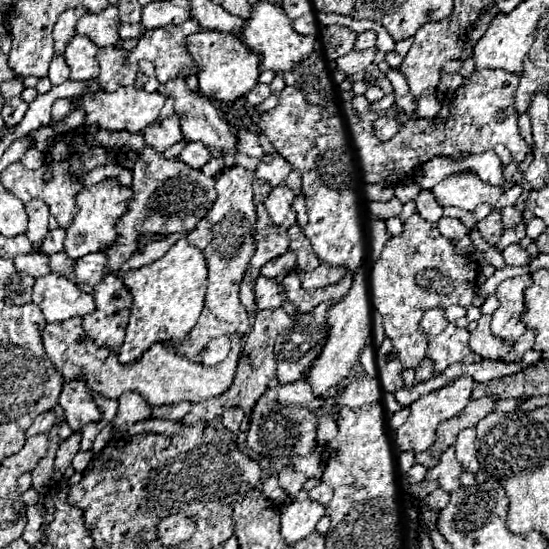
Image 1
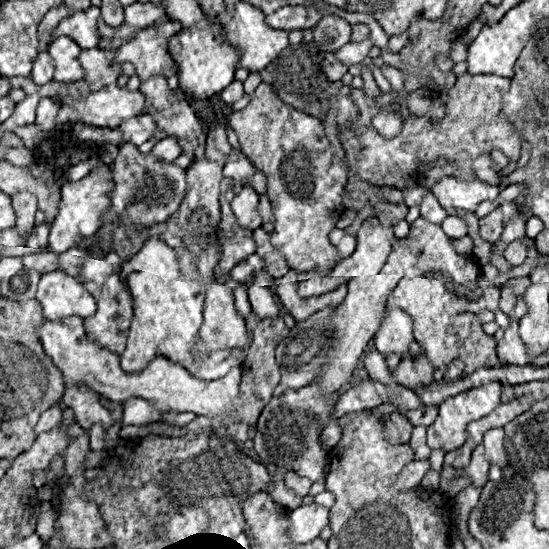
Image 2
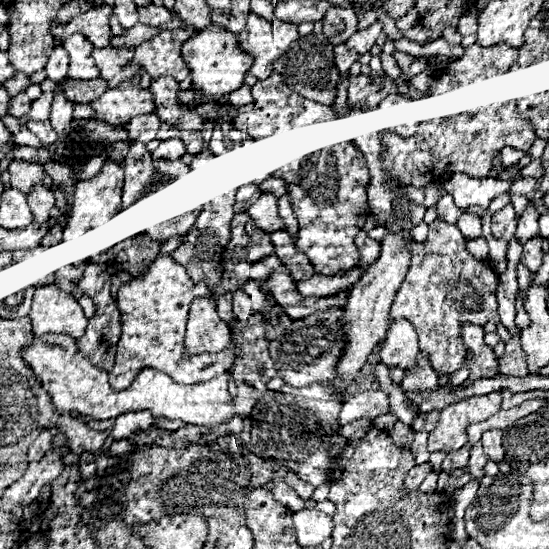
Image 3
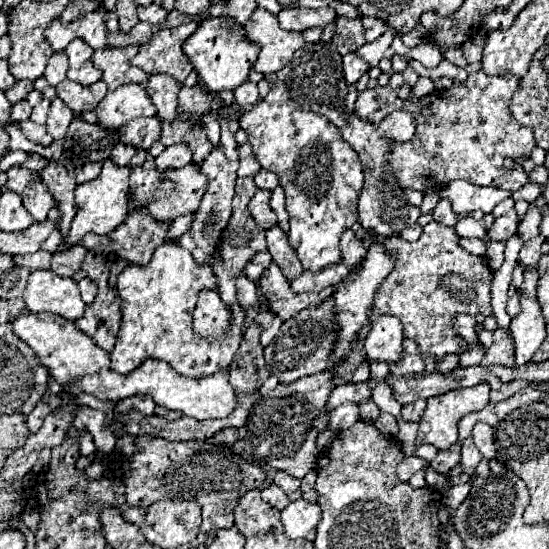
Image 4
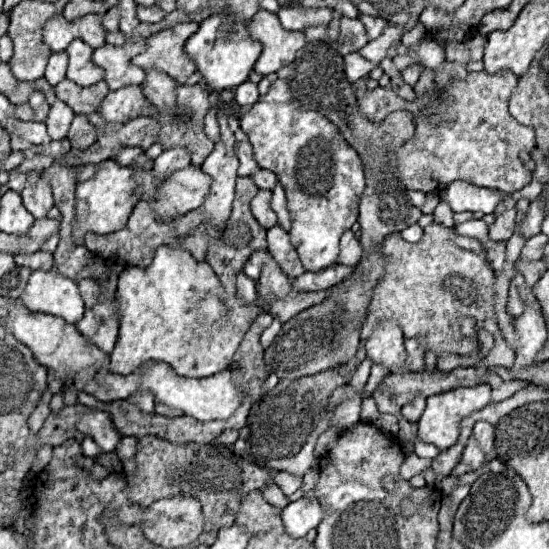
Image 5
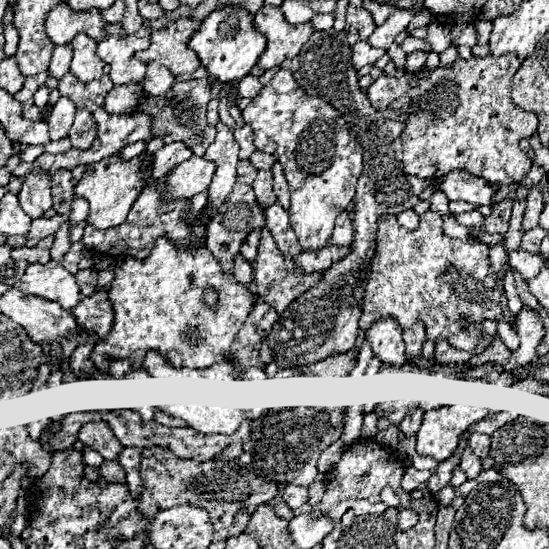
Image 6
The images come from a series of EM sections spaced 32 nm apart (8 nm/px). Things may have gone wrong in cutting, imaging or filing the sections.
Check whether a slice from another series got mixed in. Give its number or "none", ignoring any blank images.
none

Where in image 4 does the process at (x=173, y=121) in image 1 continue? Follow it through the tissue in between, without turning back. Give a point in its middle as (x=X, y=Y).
(x=142, y=133)

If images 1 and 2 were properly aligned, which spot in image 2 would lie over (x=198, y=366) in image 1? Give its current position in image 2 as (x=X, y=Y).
(x=200, y=380)

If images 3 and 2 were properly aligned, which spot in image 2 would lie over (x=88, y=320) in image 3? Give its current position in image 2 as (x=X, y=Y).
(x=98, y=303)

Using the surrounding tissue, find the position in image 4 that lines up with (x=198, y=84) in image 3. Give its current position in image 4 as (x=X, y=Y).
(x=200, y=82)

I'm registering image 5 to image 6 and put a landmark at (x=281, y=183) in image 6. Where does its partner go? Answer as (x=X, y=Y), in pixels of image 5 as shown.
(x=282, y=203)

